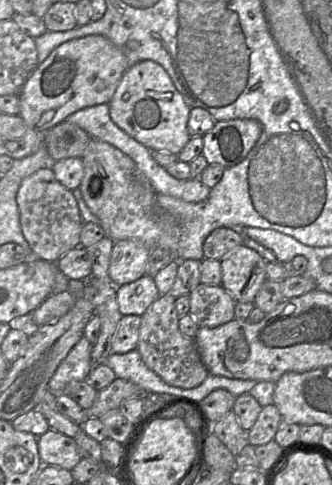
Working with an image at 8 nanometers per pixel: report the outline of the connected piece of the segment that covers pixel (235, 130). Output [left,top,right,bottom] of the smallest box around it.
[202,119,262,167]

